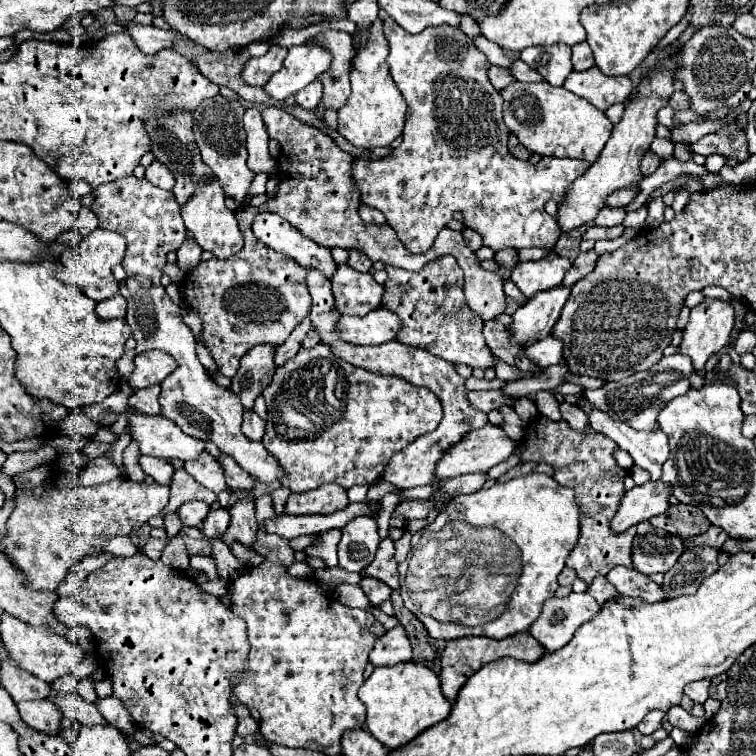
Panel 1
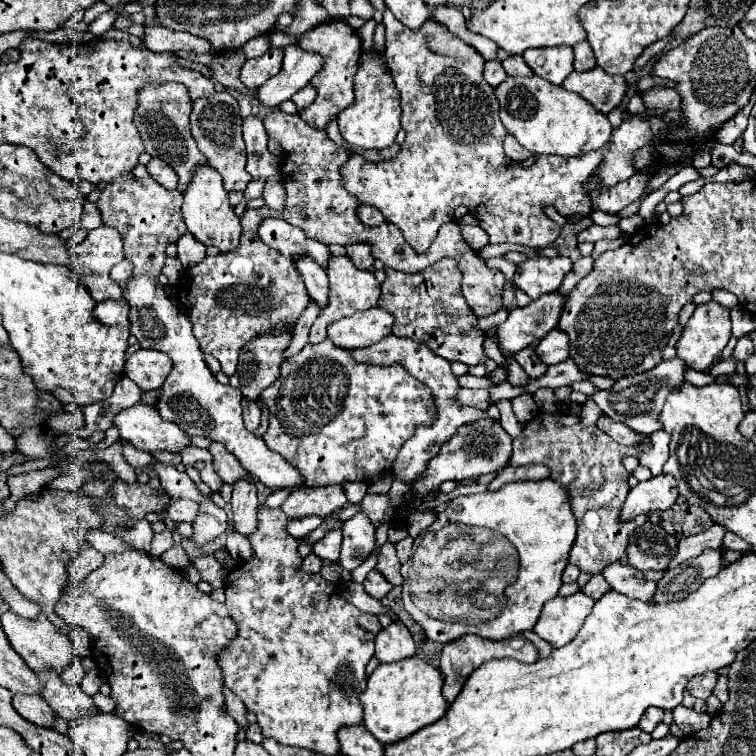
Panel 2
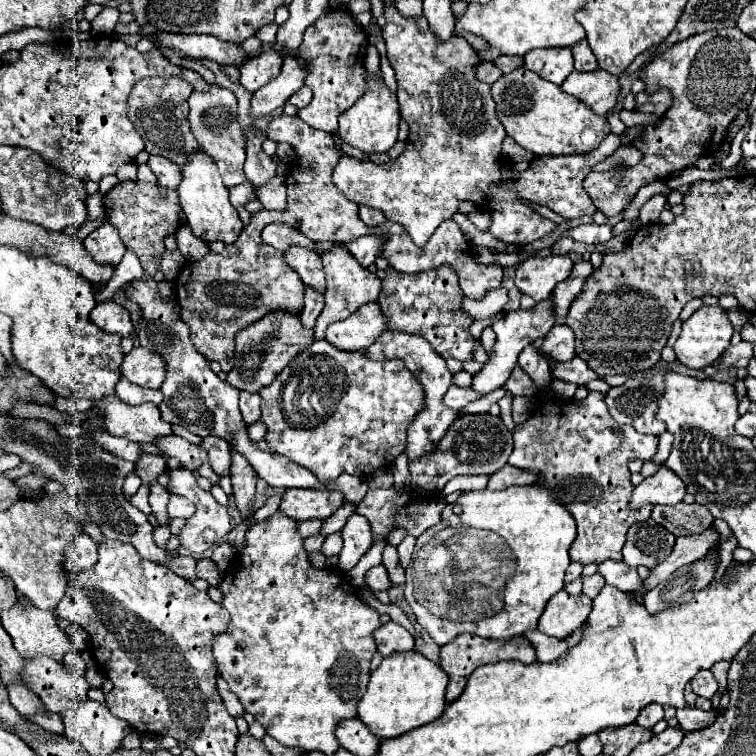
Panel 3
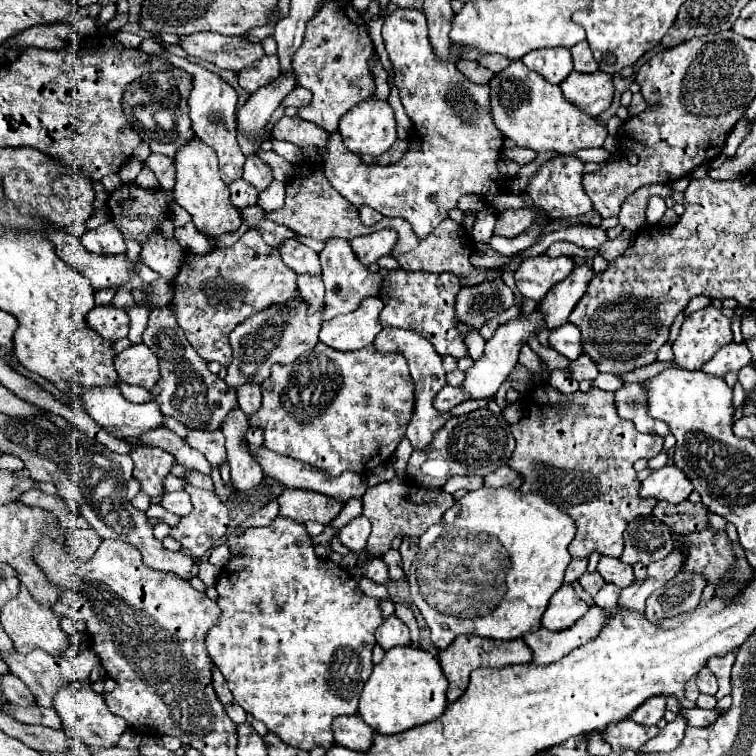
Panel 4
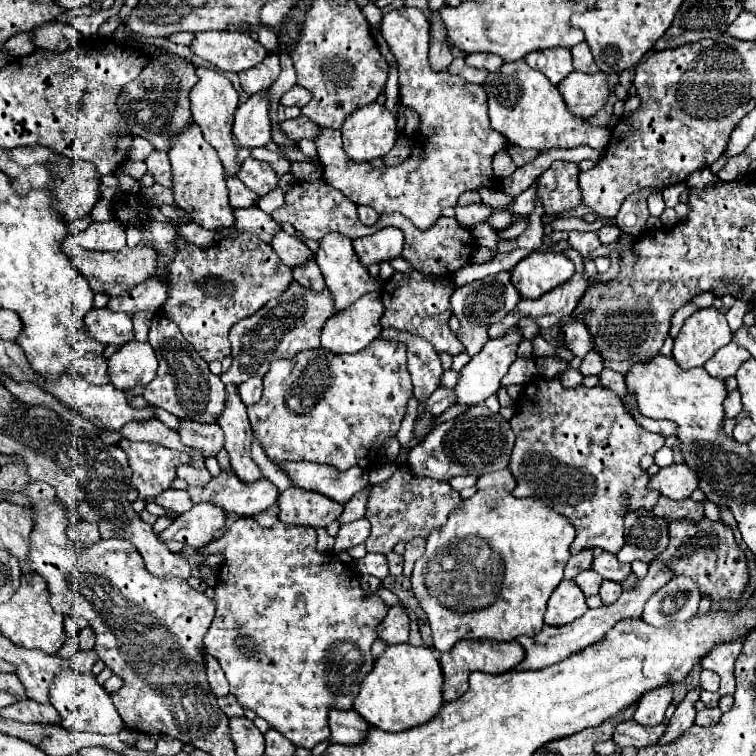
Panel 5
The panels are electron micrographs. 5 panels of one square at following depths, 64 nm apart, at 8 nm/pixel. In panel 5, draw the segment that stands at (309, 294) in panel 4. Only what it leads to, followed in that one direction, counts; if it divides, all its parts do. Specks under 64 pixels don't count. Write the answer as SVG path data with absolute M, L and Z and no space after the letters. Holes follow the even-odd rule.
M316 262L304 264L304 268L294 268L294 280L300 282L300 286L314 288L316 292L324 290L324 278L322 278L322 272Z

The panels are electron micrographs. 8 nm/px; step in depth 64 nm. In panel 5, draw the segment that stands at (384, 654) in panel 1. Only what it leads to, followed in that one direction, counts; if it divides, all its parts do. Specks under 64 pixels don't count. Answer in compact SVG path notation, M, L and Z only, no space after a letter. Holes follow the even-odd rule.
M396 604L388 610L388 616L376 628L378 638L386 644L402 644L408 642L408 614L404 612L402 604Z

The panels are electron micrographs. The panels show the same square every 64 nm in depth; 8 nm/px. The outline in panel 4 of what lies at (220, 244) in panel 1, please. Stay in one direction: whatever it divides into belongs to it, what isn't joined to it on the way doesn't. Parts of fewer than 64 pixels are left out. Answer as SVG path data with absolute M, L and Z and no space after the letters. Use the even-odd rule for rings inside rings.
M194 138L184 148L178 150L174 162L176 162L174 200L192 216L196 230L206 234L208 238L218 238L226 232L236 232L242 224L240 210L230 202L230 190L220 178L218 160L212 148Z

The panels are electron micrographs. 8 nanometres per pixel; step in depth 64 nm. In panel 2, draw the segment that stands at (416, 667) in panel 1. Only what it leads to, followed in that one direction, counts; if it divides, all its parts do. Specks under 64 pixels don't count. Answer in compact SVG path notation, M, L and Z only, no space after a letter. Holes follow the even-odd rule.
M408 658L402 662L392 662L392 664L380 664L370 676L368 676L368 684L366 690L360 694L360 702L364 706L364 726L370 730L372 736L376 736L382 744L394 744L404 740L408 734L412 736L414 732L418 732L420 728L434 724L436 720L440 720L446 710L448 710L448 700L444 700L442 696L442 674L426 664L420 658Z

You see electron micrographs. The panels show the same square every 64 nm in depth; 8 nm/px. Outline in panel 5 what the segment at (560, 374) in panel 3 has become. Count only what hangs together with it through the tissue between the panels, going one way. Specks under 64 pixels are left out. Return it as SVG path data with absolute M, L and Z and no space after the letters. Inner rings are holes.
M592 350L592 352L588 352L588 356L582 358L582 364L580 364L578 370L580 370L582 376L598 376L602 372L602 368L604 368L602 356Z

